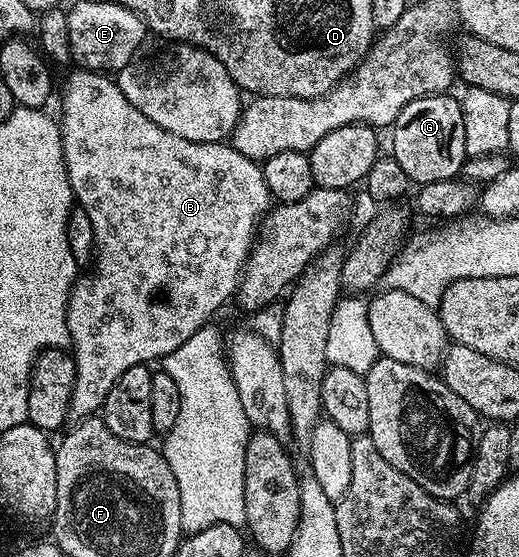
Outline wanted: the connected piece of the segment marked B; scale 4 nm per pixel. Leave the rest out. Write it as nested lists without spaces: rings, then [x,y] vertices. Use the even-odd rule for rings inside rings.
[[[75,70],[64,80],[64,101],[60,104],[60,137],[62,138],[62,150],[66,162],[66,172],[70,178],[72,195],[75,203],[90,214],[90,222],[94,225],[94,267],[79,277],[72,285],[72,293],[67,300],[66,322],[68,327],[68,339],[72,357],[76,359],[76,378],[74,380],[74,394],[70,398],[69,413],[77,421],[85,420],[88,416],[95,416],[104,407],[104,395],[130,370],[130,366],[139,364],[151,365],[152,360],[159,361],[168,356],[182,342],[186,342],[199,328],[205,327],[208,320],[228,299],[237,295],[241,277],[244,274],[244,266],[248,263],[248,256],[252,252],[252,245],[258,240],[258,225],[270,211],[273,203],[270,190],[266,186],[263,167],[257,161],[243,156],[239,150],[232,147],[231,143],[207,144],[206,142],[186,142],[186,138],[178,138],[178,134],[170,134],[170,130],[162,130],[155,122],[150,122],[142,110],[134,110],[122,94],[120,87],[116,85],[111,75],[90,72],[87,70]]]

